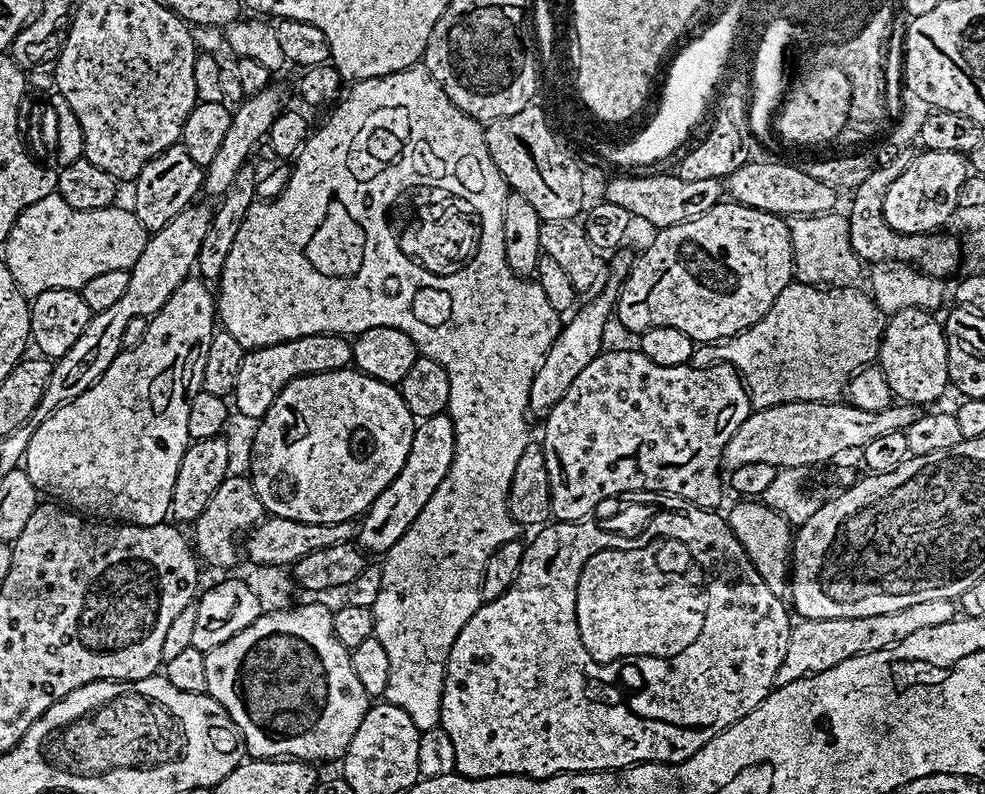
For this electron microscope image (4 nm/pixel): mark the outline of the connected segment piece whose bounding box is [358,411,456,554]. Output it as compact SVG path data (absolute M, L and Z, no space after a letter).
M447 411L421 420L413 427L407 462L390 482L390 486L386 486L386 490L382 490L378 498L374 498L374 502L359 521L358 544L365 553L389 552L394 542L398 542L398 538L402 538L406 530L410 530L414 518L422 514L422 506L430 502L430 494L434 494L434 490L442 486L442 478L448 476L454 458L455 445L454 422L448 417Z

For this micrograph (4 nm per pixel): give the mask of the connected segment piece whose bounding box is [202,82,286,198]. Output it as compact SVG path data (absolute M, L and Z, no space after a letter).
M276 82L269 83L267 88L258 90L258 94L247 97L239 101L238 107L232 112L230 130L226 130L226 138L222 138L222 147L218 154L214 154L214 162L210 162L204 168L204 187L203 195L223 197L230 187L230 182L238 174L238 170L244 164L249 163L252 152L257 151L262 138L267 137L270 126L280 117L281 112L285 111L284 92L276 85Z

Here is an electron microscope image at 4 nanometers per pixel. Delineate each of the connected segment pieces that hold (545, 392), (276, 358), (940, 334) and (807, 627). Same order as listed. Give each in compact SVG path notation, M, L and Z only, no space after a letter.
M624 250L617 251L612 258L613 260L610 260L606 268L606 279L599 285L595 295L588 298L593 298L593 300L588 300L585 304L583 301L567 317L566 323L553 339L550 350L542 362L542 366L538 366L538 370L534 374L534 382L530 382L528 412L533 417L535 417L534 415L540 416L539 418L547 417L548 411L560 401L562 394L566 394L566 390L570 390L574 378L578 378L578 374L582 374L582 370L586 370L586 366L590 366L590 362L594 362L594 358L599 356L605 347L603 340L604 327L608 324L608 316L610 320L610 317L613 315L616 302L620 299L620 287L623 286L624 279L631 272L633 265L633 261L630 259L630 256L628 260Z
M335 332L310 334L286 342L271 344L265 348L245 351L242 370L238 370L238 382L234 393L234 408L251 422L259 422L268 413L274 398L292 380L300 376L313 376L337 372L352 364L352 340Z
M923 307L904 308L887 317L880 337L878 366L897 401L932 406L950 388L948 351L941 321L935 320L930 313L924 311L928 310Z
M930 598L927 602L914 602L914 606L905 606L890 614L870 614L870 618L797 619L788 629L786 656L778 666L778 674L774 674L774 685L781 688L804 676L830 670L830 666L838 666L838 662L846 662L846 658L874 654L878 650L898 646L902 638L910 638L910 634L918 634L918 630L926 630L930 626L942 626L957 619L957 616L956 600Z

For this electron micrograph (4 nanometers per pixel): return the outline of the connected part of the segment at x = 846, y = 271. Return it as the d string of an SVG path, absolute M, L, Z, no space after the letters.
M839 211L820 212L817 216L798 216L789 223L792 239L792 267L799 283L846 288L855 285L862 261L850 246L848 221Z

